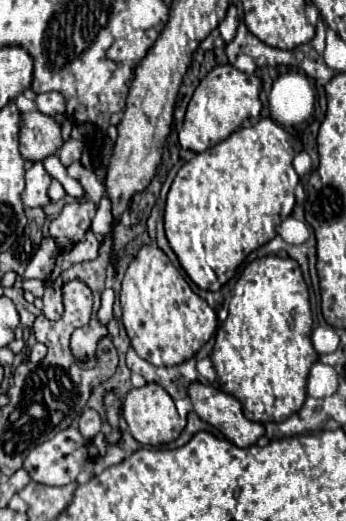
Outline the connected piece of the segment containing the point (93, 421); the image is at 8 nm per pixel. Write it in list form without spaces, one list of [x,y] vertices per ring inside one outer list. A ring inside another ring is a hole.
[[[85,410],[79,418],[79,430],[85,438],[93,438],[101,430],[101,418],[95,410]]]

